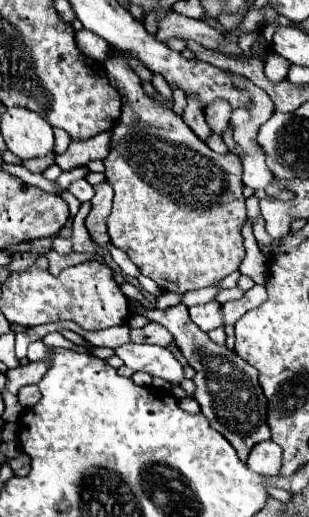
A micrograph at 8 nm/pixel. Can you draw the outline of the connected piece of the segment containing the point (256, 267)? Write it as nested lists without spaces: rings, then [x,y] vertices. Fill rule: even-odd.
[[[250,219],[244,221],[242,225],[242,239],[244,239],[244,249],[246,249],[246,255],[240,263],[240,273],[242,275],[248,275],[254,283],[268,283],[268,277],[270,277],[270,265],[268,265],[268,259],[264,257],[264,253],[260,251],[254,235],[252,235],[252,223]]]

